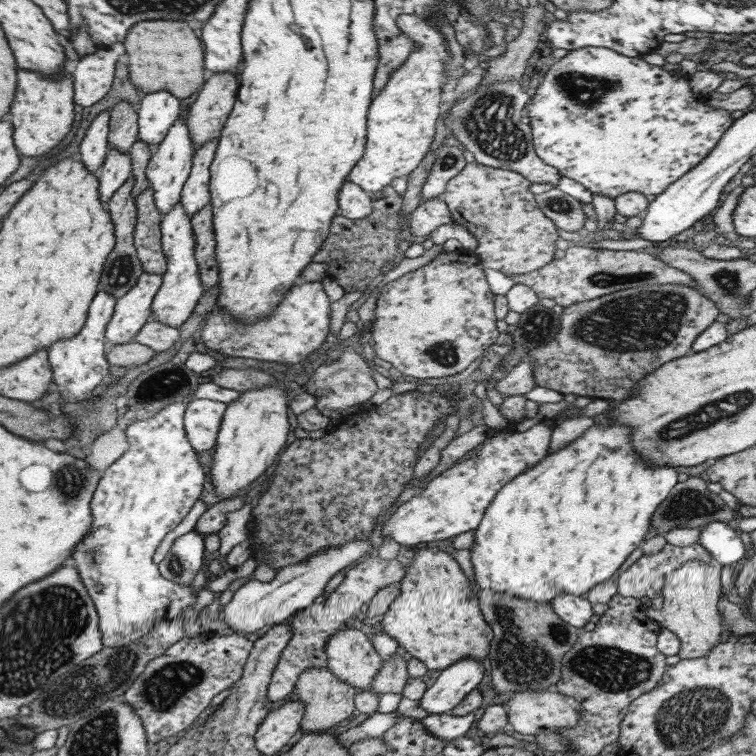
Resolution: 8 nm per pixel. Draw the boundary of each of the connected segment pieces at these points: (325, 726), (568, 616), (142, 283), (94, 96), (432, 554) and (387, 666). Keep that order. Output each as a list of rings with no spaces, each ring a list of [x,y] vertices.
[[[327,668],[305,670],[294,687],[297,701],[304,707],[300,724],[304,733],[326,732],[353,714],[355,688],[336,680]]]
[[[559,594],[550,600],[549,605],[552,611],[563,621],[578,630],[582,630],[583,626],[591,620],[593,612],[591,604],[584,596],[573,594]]]
[[[141,273],[135,286],[123,297],[117,298],[105,326],[104,338],[108,344],[129,344],[147,322],[150,305],[160,287],[162,275]]]
[[[115,41],[107,48],[98,48],[93,54],[81,55],[70,67],[73,76],[73,102],[91,106],[111,88],[114,64],[124,53],[122,41]]]
[[[423,544],[414,549],[414,555],[407,564],[409,567],[405,568],[405,574],[399,580],[399,594],[381,615],[380,630],[393,637],[397,646],[421,662],[427,671],[444,670],[451,663],[465,658],[481,662],[488,654],[492,630],[483,620],[476,592],[471,591],[469,581],[455,559],[437,547],[426,547]]]
[[[394,654],[390,660],[382,662],[381,669],[372,679],[370,688],[377,695],[401,694],[408,678],[406,662]]]

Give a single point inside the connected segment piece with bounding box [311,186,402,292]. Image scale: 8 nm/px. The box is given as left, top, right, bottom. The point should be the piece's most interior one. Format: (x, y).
(355, 251)

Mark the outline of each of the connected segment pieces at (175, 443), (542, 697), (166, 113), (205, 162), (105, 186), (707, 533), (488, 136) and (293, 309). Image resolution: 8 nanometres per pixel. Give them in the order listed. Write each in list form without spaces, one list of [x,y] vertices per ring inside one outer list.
[[[211,381],[195,386],[189,398],[169,403],[169,406],[163,406],[163,410],[159,410],[155,416],[129,424],[125,430],[125,436],[129,440],[127,452],[103,469],[103,478],[99,480],[97,490],[91,498],[91,532],[85,534],[70,557],[70,564],[77,569],[81,583],[85,585],[95,607],[102,647],[118,648],[132,644],[137,638],[145,636],[153,628],[153,624],[169,622],[179,617],[187,606],[195,604],[197,595],[193,594],[191,583],[179,585],[165,580],[159,574],[158,565],[153,563],[152,554],[165,534],[175,528],[195,504],[207,483],[205,470],[201,468],[197,453],[193,446],[188,444],[185,436],[182,425],[185,405],[195,399],[209,399],[227,405],[237,400],[239,394],[236,390],[221,388]]]
[[[525,690],[525,692],[513,692],[507,702],[507,722],[514,733],[532,739],[537,734],[545,732],[556,732],[565,728],[573,728],[579,718],[582,717],[581,704],[574,698],[559,694],[556,690]]]
[[[159,90],[145,94],[135,107],[137,114],[137,137],[155,149],[167,134],[169,126],[180,116],[179,101],[173,94]]]
[[[218,138],[205,142],[201,148],[197,148],[192,154],[190,174],[180,191],[180,206],[185,214],[191,218],[197,211],[202,210],[210,203],[208,192],[209,170],[213,160]]]
[[[109,147],[96,176],[97,193],[101,202],[105,204],[121,184],[131,177],[130,169],[129,154],[119,154],[119,150]]]
[[[707,521],[699,528],[698,539],[699,544],[720,567],[735,564],[745,552],[739,534],[725,521]]]
[[[493,81],[465,92],[465,98],[453,103],[444,122],[451,131],[450,140],[467,150],[481,166],[511,170],[529,183],[551,183],[556,186],[558,171],[542,162],[532,146],[528,124],[521,122],[521,112],[529,100],[518,81]]]
[[[320,282],[294,283],[285,292],[281,303],[267,314],[261,322],[253,324],[231,324],[225,316],[227,312],[221,311],[215,304],[214,308],[202,316],[201,332],[205,347],[225,357],[243,357],[260,361],[297,364],[305,360],[311,352],[315,352],[329,332],[329,300],[321,288]]]

